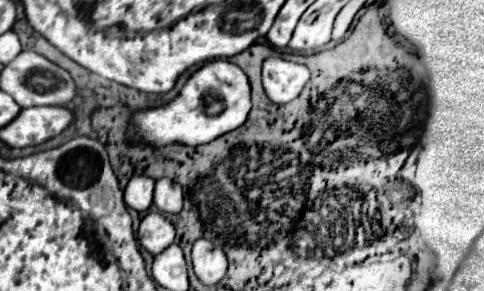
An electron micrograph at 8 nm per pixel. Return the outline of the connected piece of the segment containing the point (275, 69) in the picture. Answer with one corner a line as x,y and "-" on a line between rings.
268,57
262,65
264,91
268,99
276,105
294,101
302,93
308,81
310,81
310,71
304,65
280,57

